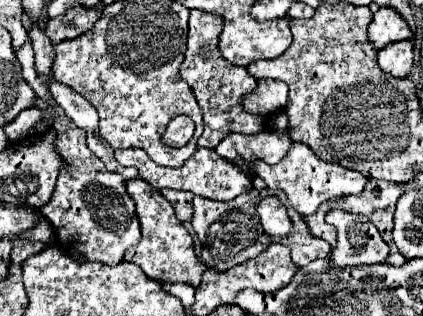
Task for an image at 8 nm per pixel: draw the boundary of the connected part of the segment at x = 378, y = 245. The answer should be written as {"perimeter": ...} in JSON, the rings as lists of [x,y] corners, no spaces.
{"perimeter":[[[334,210],[334,218],[326,218],[326,222],[338,228],[336,246],[328,256],[336,268],[378,264],[386,260],[388,246],[380,238],[378,228],[366,216]]]}

